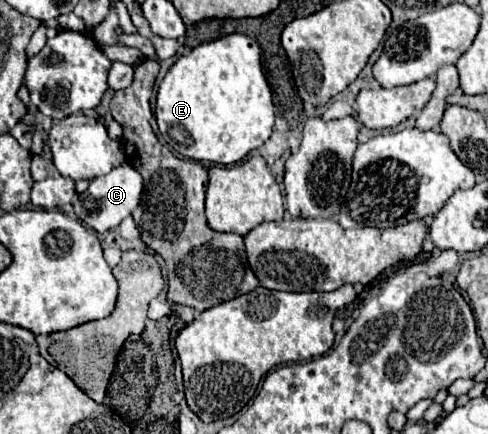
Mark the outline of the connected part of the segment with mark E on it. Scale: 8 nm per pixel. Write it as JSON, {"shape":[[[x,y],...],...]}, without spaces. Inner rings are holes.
{"shape":[[[231,33],[217,41],[201,43],[189,55],[179,57],[157,89],[155,119],[163,139],[177,153],[195,161],[231,165],[241,161],[249,151],[261,147],[273,131],[275,107],[271,89],[261,69],[261,49],[257,41],[243,33]]]}

